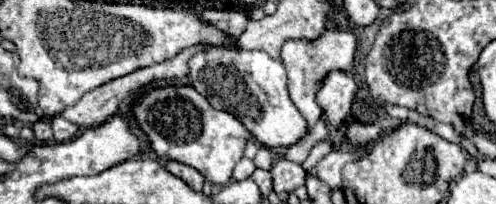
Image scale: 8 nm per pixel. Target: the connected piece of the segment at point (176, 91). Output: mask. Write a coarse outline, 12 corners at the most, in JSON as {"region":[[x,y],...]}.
{"region":[[192,86],[136,100],[156,156],[218,186],[248,130]]}

